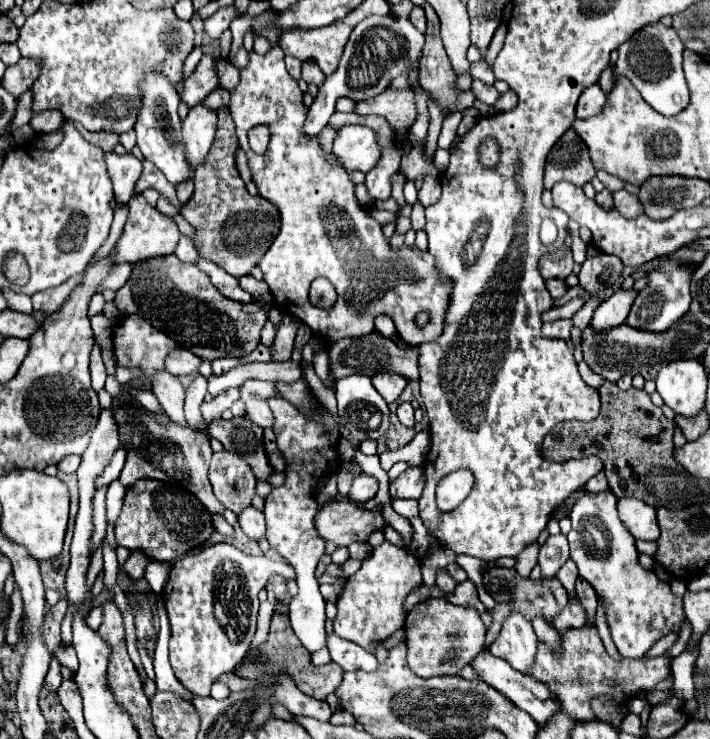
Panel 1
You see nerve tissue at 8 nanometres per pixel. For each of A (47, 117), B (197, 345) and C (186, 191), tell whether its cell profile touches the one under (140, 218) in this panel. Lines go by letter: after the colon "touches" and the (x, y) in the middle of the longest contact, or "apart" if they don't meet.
A: apart
B: touches (152, 257)
C: apart

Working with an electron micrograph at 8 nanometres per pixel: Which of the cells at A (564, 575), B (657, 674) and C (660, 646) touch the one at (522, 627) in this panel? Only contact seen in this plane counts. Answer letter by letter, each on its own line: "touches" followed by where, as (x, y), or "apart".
A: apart
B: touches (534, 658)
C: apart

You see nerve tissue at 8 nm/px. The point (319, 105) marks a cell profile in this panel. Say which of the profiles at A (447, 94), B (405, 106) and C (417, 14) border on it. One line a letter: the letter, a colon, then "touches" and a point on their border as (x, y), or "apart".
A: touches (423, 47)
B: touches (373, 97)
C: touches (415, 27)

